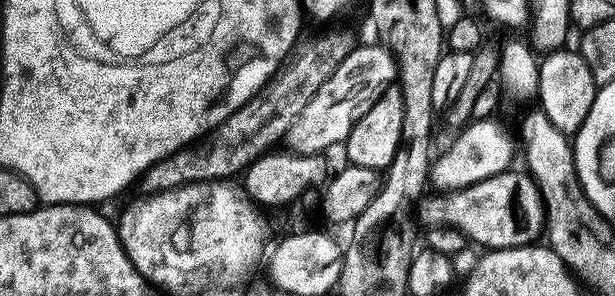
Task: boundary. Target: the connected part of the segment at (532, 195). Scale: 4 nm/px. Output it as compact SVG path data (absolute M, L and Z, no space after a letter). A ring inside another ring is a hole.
M510 169L500 171L497 175L479 181L474 187L465 187L462 191L446 194L445 203L441 199L422 198L416 204L417 215L425 229L440 228L445 222L445 207L449 210L448 221L454 228L460 228L473 243L477 242L481 249L500 249L503 247L523 247L542 238L543 228L547 223L547 215L543 210L543 191L537 179L529 174L528 170Z

